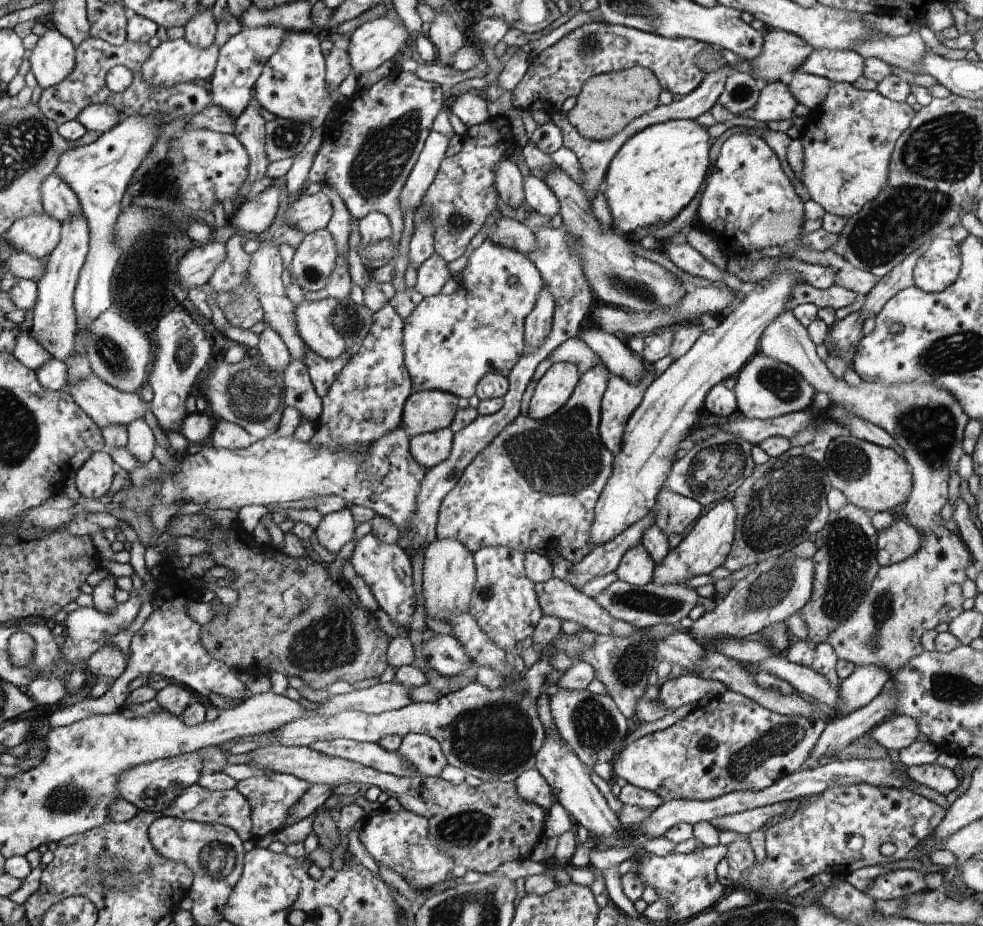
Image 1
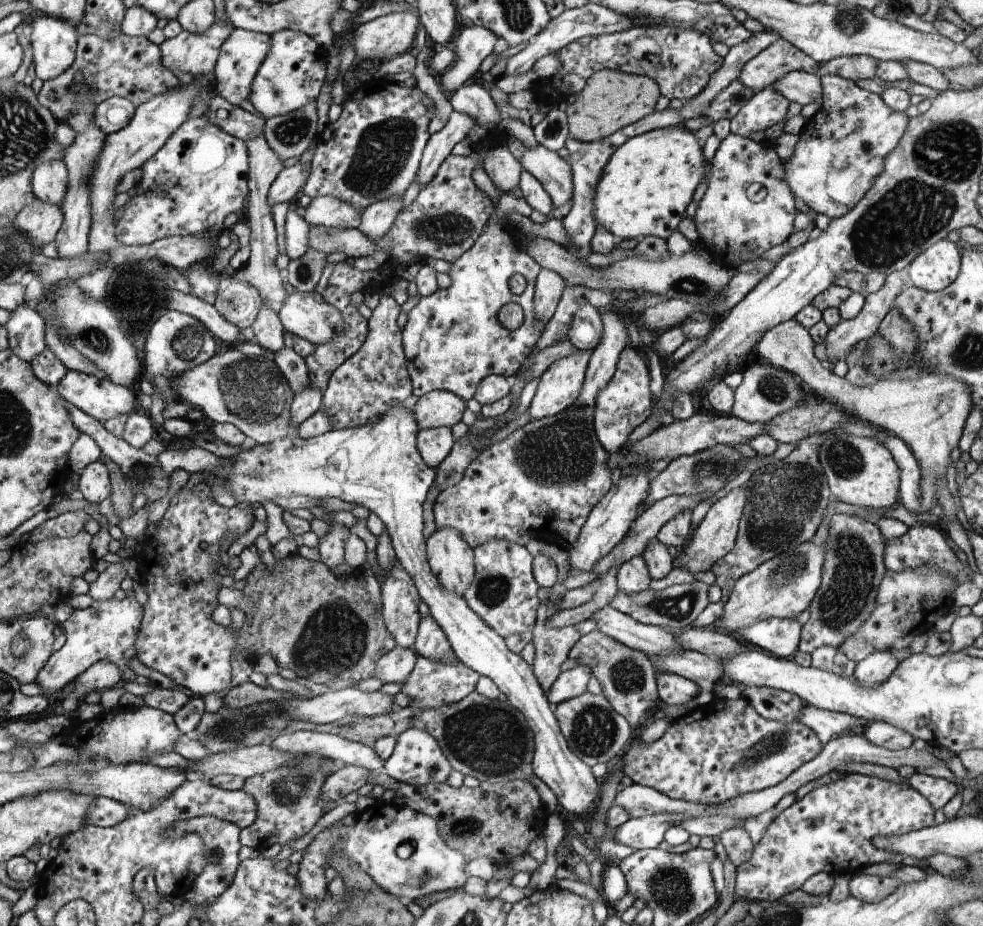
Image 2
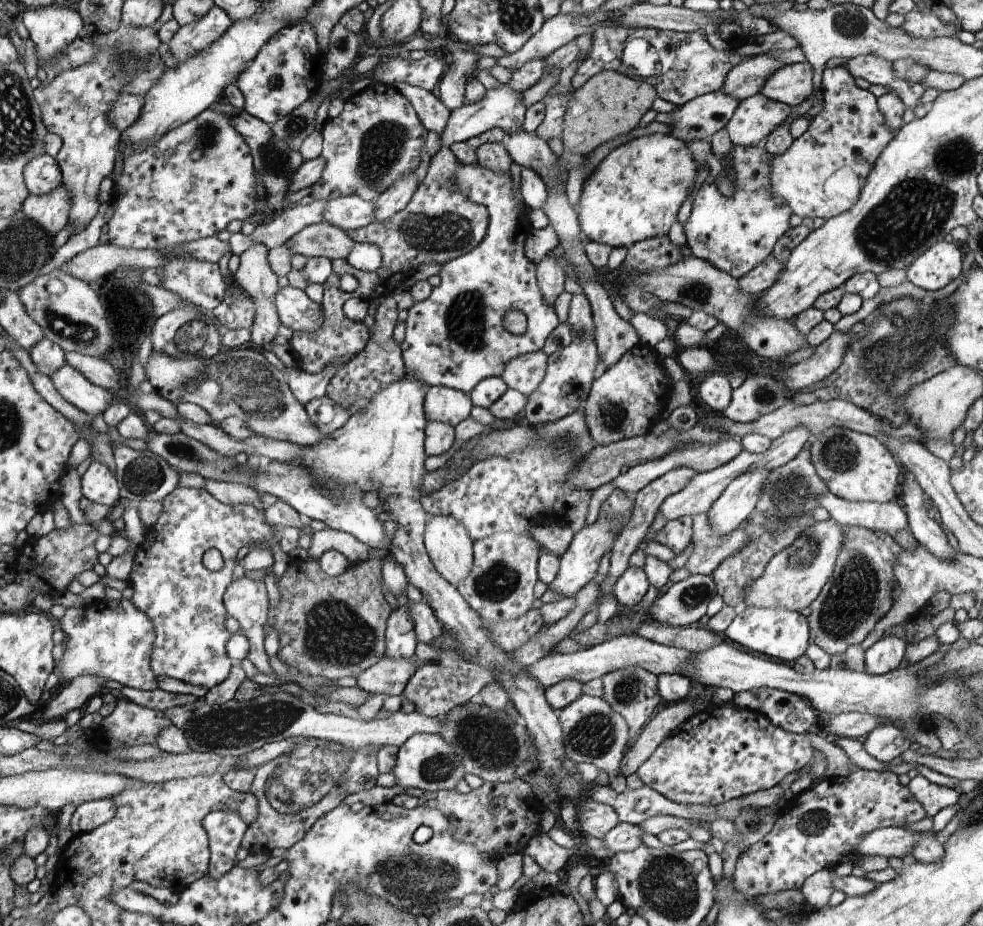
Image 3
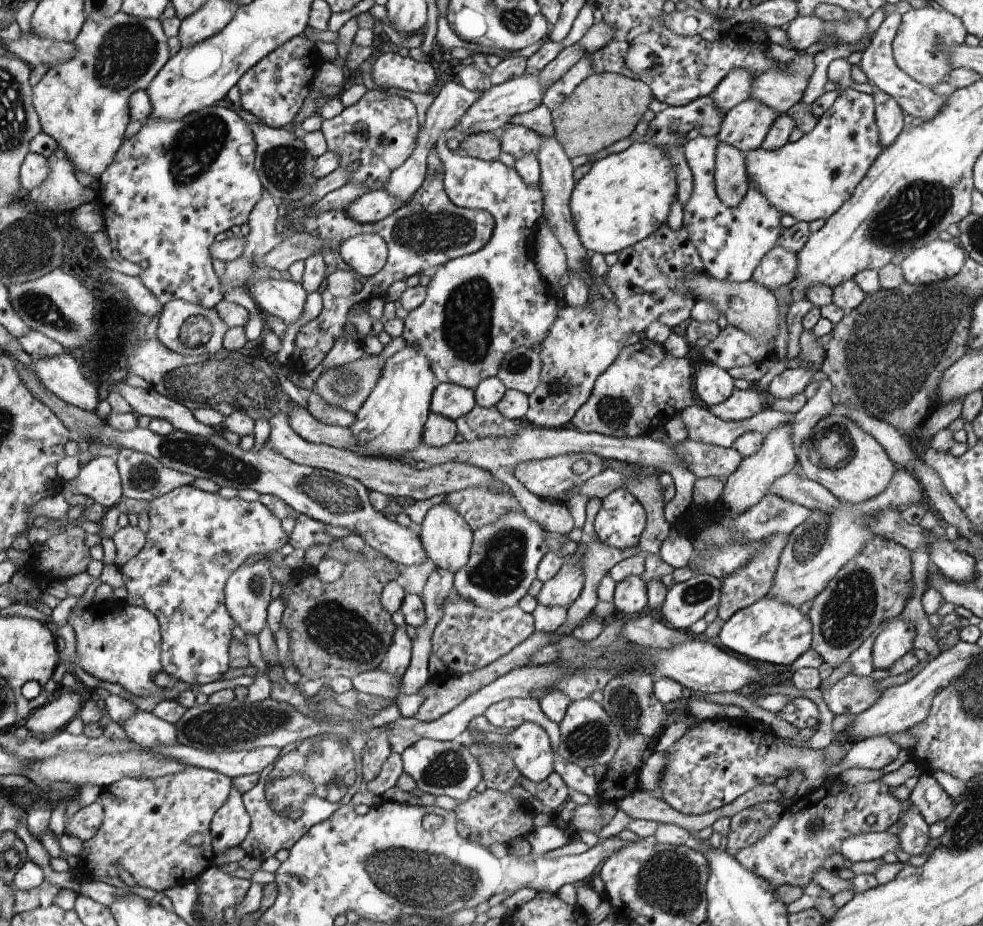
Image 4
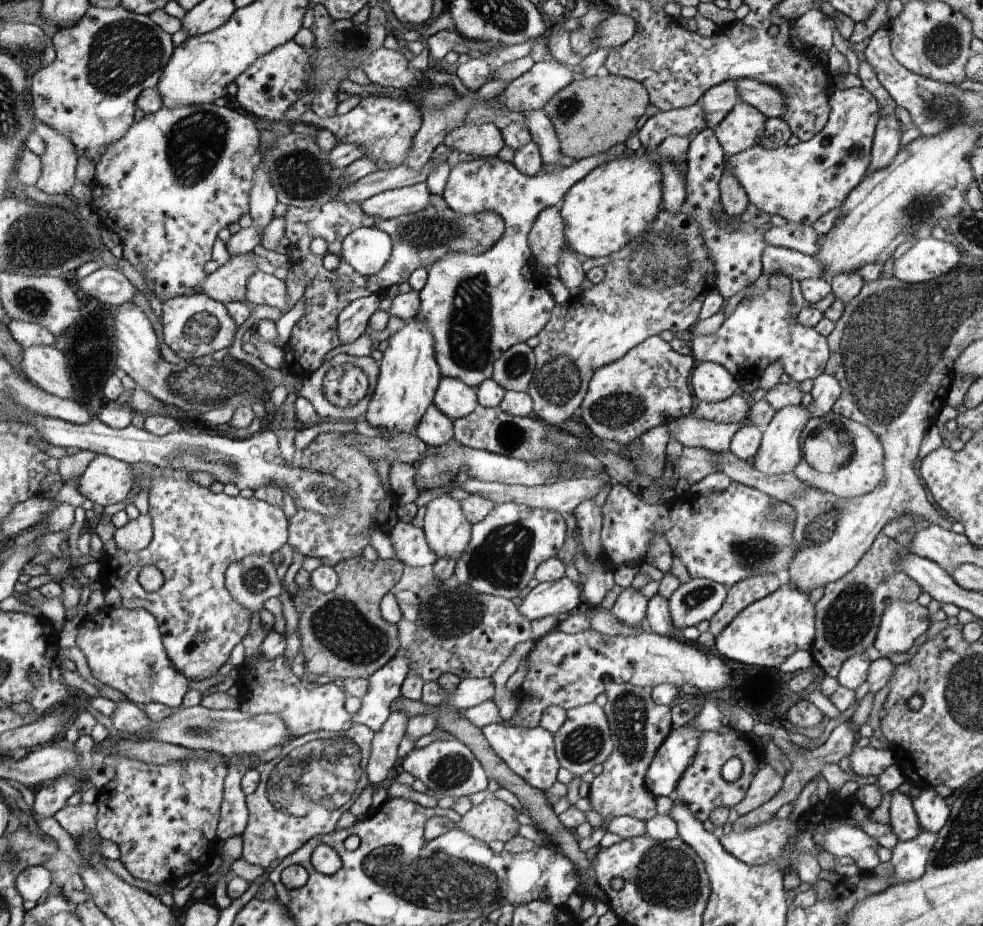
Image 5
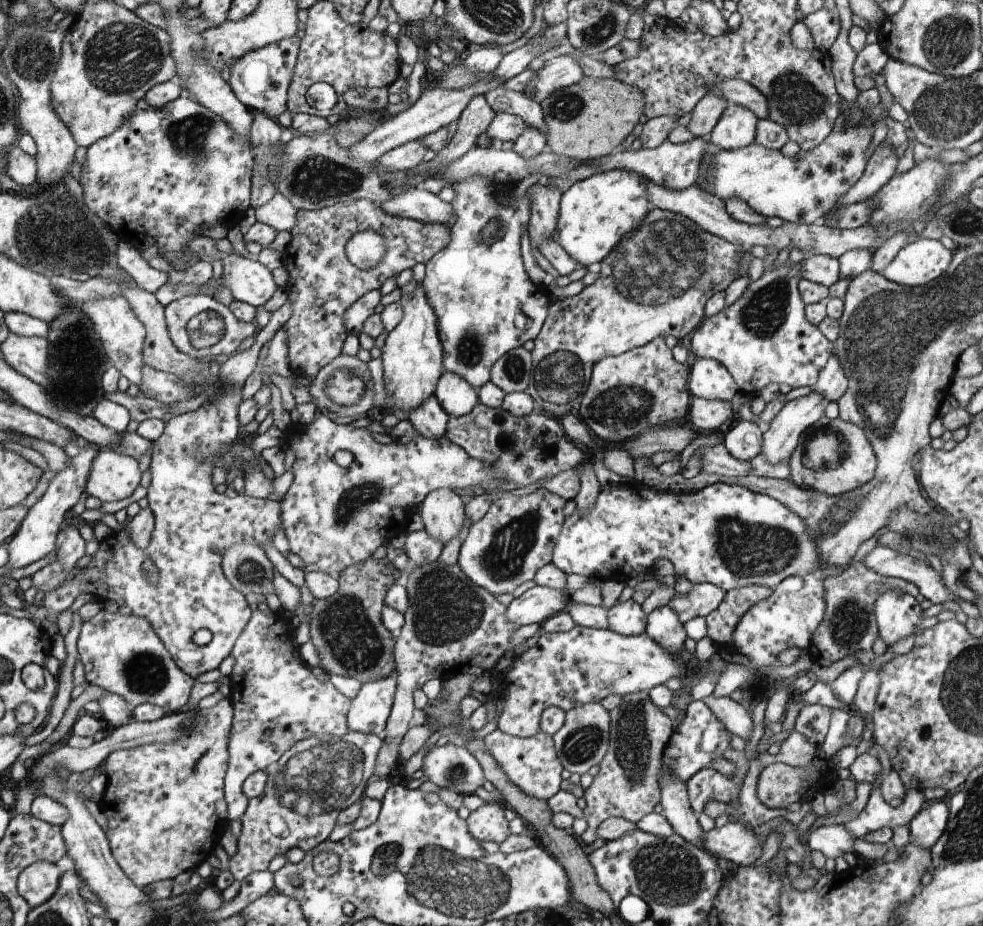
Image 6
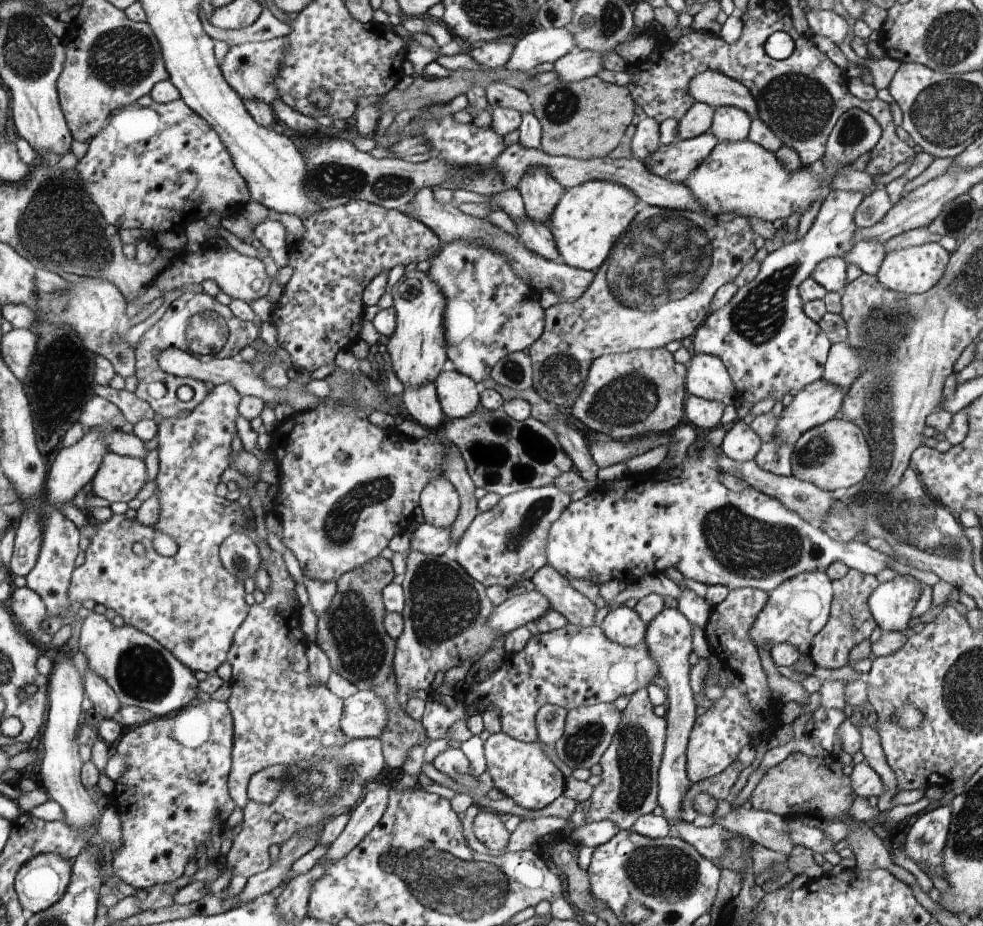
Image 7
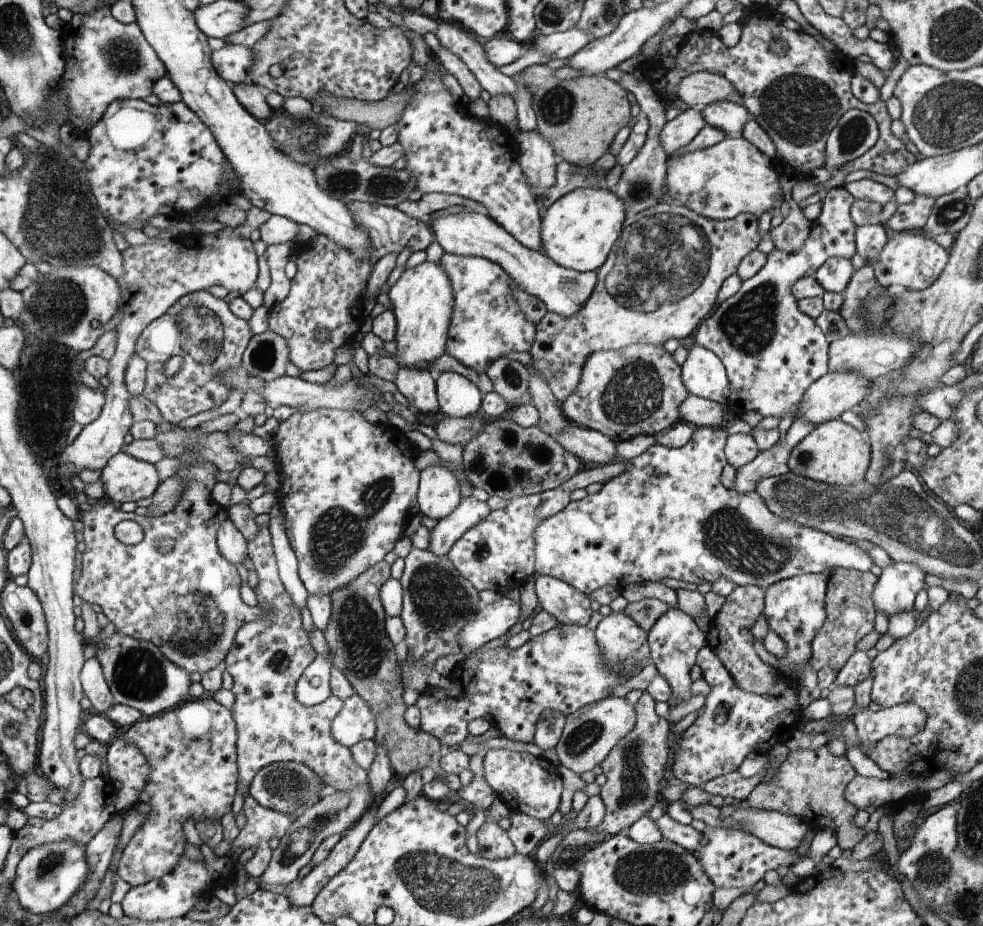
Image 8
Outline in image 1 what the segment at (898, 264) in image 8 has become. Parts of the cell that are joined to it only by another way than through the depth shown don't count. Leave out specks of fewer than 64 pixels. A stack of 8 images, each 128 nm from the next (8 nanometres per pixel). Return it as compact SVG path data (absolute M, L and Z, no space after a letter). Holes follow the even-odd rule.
M950 235L934 237L916 261L915 285L927 293L941 293L952 286L961 269L959 243Z

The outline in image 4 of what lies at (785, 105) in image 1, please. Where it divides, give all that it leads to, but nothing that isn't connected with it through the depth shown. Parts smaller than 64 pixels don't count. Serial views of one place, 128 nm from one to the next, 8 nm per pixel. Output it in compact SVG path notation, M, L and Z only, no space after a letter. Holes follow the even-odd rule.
M838 44L837 46L831 46L824 50L824 52L818 52L814 59L814 72L810 76L808 86L804 90L802 96L802 104L804 106L812 106L813 102L825 93L824 86L828 81L827 71L828 66L833 60L846 59L851 53L856 52L854 46L848 46L848 44ZM748 98L725 114L716 138L742 152L759 149L780 115L762 102Z

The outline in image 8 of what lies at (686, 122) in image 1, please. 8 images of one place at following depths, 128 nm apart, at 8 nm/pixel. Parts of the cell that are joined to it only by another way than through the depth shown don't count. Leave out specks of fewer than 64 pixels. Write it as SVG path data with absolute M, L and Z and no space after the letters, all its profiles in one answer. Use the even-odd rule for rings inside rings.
M605 185L575 188L547 205L544 218L541 218L542 252L564 268L580 272L597 271L605 264L612 246L621 236L628 216L628 207L614 189Z

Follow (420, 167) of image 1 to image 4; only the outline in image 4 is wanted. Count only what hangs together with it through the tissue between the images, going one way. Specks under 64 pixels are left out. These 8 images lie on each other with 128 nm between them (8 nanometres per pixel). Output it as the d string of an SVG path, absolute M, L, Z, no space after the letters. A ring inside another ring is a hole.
M538 73L524 74L520 78L514 77L499 85L488 85L480 98L468 107L462 118L452 128L452 135L461 139L478 133L494 132L497 128L510 123L513 117L530 112L542 105L546 90L539 81Z

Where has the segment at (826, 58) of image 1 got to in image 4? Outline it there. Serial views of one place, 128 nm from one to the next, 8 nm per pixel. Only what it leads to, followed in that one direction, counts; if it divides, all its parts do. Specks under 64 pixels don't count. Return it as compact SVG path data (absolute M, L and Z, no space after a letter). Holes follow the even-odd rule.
M893 9L881 23L878 30L873 34L873 38L868 48L864 50L862 59L858 66L862 72L866 74L868 82L876 85L880 91L889 94L901 106L901 109L914 116L914 118L921 118L923 122L934 118L945 105L945 98L937 96L932 91L931 87L921 85L913 78L910 78L903 70L898 68L893 55L893 40L895 39L897 30L901 25L901 14Z

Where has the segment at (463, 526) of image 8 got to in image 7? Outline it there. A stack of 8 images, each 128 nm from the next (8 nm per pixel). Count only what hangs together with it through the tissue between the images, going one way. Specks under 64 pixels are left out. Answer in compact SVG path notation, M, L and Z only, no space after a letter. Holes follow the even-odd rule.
M421 524L411 538L411 550L425 555L441 556L453 546L451 528Z

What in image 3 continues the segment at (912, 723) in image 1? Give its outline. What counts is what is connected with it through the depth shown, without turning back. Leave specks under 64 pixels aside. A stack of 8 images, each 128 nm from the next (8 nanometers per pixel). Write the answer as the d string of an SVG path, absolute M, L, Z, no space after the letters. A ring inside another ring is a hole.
M886 723L876 726L867 735L863 742L866 752L882 762L890 762L898 758L908 747L910 740L902 728Z

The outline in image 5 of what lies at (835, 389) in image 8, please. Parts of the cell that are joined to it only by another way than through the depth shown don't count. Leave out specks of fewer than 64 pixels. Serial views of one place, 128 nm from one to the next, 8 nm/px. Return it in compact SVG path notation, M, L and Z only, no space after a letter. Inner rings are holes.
M790 405L780 409L772 417L772 420L763 430L764 436L761 438L761 446L757 450L756 456L752 458L752 469L758 475L776 476L776 474L789 473L794 471L802 460L801 455L801 436L808 424L810 413L807 408L800 405Z

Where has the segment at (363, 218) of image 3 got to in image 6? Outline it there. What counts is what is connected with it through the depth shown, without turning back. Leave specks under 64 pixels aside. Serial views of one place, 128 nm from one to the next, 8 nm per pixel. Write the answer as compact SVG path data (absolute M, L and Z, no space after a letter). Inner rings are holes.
M421 186L406 189L391 199L376 203L380 208L397 217L418 219L427 223L442 223L450 228L455 221L455 212L450 203L442 201L436 192L427 191Z

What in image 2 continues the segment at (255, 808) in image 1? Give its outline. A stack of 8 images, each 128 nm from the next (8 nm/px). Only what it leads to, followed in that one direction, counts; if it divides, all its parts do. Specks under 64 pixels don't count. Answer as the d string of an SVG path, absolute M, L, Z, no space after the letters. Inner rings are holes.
M315 757L312 761L308 761L306 765L296 766L294 768L285 771L270 771L261 775L253 775L245 779L245 783L242 785L242 790L246 791L246 794L251 794L257 802L257 817L254 819L252 825L241 829L240 839L241 844L244 846L250 846L250 848L257 848L261 851L268 846L278 842L282 846L290 840L300 838L304 836L309 830L318 822L318 819L323 816L324 808L331 803L330 801L324 801L321 798L321 788L324 782L332 774L328 774L328 762L335 764L335 760L328 757Z

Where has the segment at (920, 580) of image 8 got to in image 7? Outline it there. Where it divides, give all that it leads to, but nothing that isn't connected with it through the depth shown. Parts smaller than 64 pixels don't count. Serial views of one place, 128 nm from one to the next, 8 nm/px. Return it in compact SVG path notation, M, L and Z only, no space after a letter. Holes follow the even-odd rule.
M899 575L879 583L869 596L870 612L884 634L894 631L909 633L908 622L921 595L919 585L913 580L915 576L904 578Z

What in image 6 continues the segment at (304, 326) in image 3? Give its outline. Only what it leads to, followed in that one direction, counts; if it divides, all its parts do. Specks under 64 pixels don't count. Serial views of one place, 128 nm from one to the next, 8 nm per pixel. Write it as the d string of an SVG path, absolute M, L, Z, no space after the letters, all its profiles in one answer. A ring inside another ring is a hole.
M240 255L223 257L223 283L232 291L236 301L263 307L278 290L271 270L259 261L246 260Z

